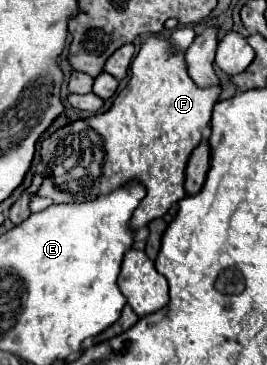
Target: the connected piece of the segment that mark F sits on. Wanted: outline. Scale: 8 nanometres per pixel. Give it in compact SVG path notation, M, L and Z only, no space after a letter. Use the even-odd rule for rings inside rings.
M208 26L202 34L198 34L194 38L192 46L186 50L186 60L184 60L184 52L172 52L172 40L170 38L150 36L142 44L138 56L132 60L130 80L128 80L126 88L114 100L112 108L104 114L96 114L92 118L77 120L66 125L44 139L41 143L41 160L45 164L52 162L55 150L68 134L78 134L88 128L100 130L104 149L104 163L100 182L96 182L94 192L96 194L108 194L108 192L116 190L120 184L126 184L128 180L140 180L146 186L146 198L134 210L132 228L138 230L138 228L146 226L148 222L152 222L154 218L162 218L174 202L178 202L186 196L186 192L184 192L186 162L190 158L190 152L200 144L202 128L206 128L210 124L212 108L218 102L218 96L222 92L220 86L212 86L212 84L218 84L218 78L216 78L214 68L212 68L216 46L218 46L218 26Z

